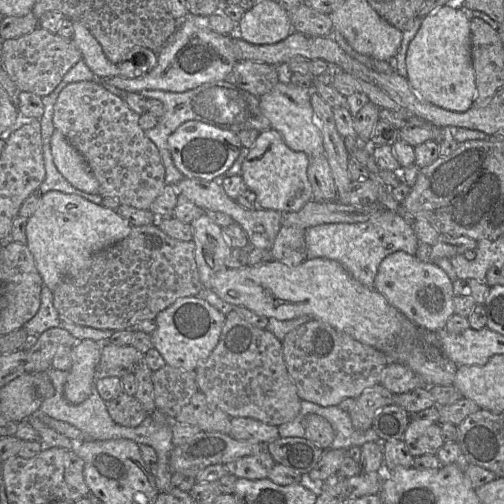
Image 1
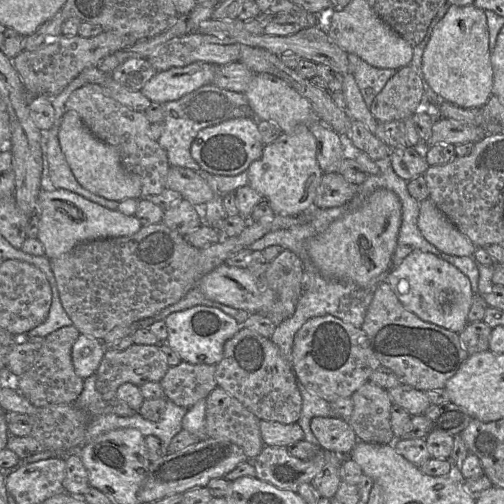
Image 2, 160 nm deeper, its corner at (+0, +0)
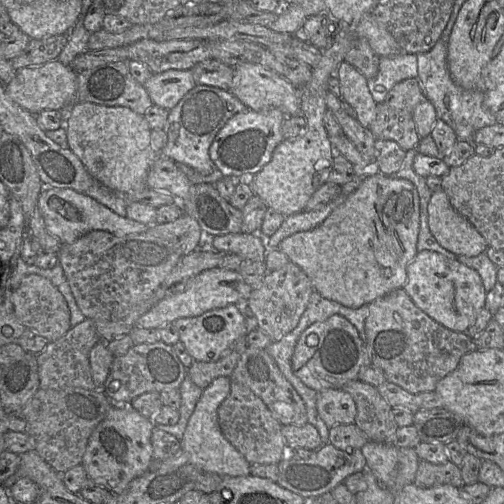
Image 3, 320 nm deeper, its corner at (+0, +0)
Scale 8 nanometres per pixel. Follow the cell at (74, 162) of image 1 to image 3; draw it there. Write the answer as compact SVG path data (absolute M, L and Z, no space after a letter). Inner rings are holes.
M73 102L66 132L68 148L101 185L120 195L148 188L148 172L159 153L151 145L151 128L143 115L124 106Z

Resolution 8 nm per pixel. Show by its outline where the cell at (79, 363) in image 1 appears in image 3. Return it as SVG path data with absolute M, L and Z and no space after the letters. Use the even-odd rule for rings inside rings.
M215 267L193 277L182 292L164 297L148 312L140 316L134 327L159 329L167 323L173 323L179 318L199 316L213 309L236 304L240 300L248 300L252 290L245 283L239 272Z

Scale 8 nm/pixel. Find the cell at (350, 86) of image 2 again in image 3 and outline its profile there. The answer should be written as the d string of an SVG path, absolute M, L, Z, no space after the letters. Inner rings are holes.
M342 62L337 68L343 102L355 110L357 121L365 128L375 120L377 104L368 88L368 79L354 66Z

